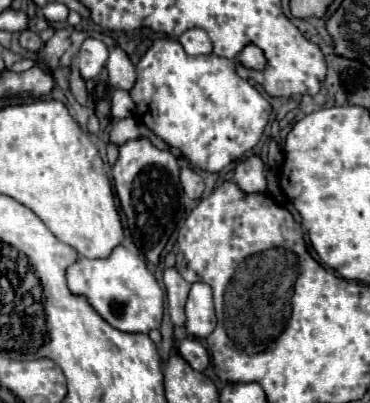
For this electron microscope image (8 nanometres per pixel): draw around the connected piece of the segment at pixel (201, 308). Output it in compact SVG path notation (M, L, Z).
M192 283L186 303L186 329L194 337L208 337L216 327L212 289L208 283Z

